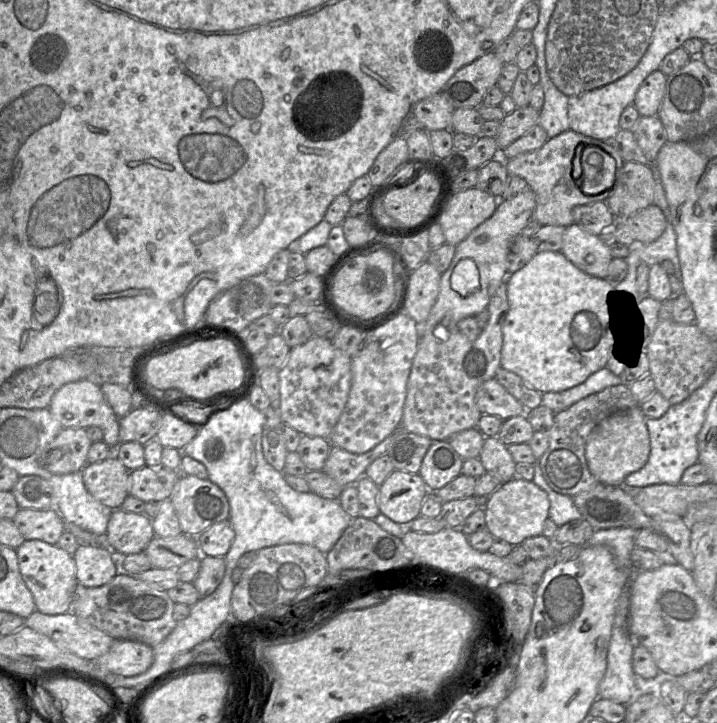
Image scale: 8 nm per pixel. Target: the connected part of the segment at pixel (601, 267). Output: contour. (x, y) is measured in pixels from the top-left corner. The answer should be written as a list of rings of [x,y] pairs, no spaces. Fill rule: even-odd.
[[[579,225],[565,228],[561,252],[578,269],[601,279],[608,278],[608,267],[613,257],[610,248]]]

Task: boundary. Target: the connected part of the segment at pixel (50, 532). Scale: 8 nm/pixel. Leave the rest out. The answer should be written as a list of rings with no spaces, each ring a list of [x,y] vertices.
[[[55,507],[20,509],[13,521],[26,540],[40,540],[50,545],[57,545],[65,531],[65,521]]]

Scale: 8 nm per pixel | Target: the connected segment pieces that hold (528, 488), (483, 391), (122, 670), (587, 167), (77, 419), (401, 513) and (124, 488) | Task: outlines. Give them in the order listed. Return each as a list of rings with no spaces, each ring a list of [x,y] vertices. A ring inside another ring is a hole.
[[[515,476],[482,500],[481,507],[485,512],[486,529],[491,535],[516,546],[530,537],[541,535],[544,522],[548,518],[550,502],[547,493],[532,480]]]
[[[494,378],[479,385],[475,402],[481,414],[497,416],[502,420],[526,413],[525,407]]]
[[[113,639],[109,651],[96,663],[116,675],[136,676],[146,672],[153,663],[153,648],[138,641]]]
[[[587,147],[581,154],[584,194],[597,195],[610,189],[615,181],[616,161],[599,147]]]
[[[81,379],[63,385],[52,396],[48,409],[55,419],[61,423],[62,429],[98,426],[103,431],[103,441],[110,448],[116,448],[120,444],[119,417],[108,404],[100,386],[88,379]]]
[[[394,469],[379,485],[379,511],[393,522],[409,526],[420,515],[428,492],[418,473]]]
[[[116,456],[87,463],[82,473],[84,485],[95,499],[113,510],[121,508],[129,496],[130,471]]]

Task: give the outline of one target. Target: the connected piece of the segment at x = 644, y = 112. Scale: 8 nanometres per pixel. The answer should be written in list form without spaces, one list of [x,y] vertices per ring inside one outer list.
[[[657,70],[651,73],[637,91],[633,106],[641,117],[656,116],[665,94],[667,76]]]

